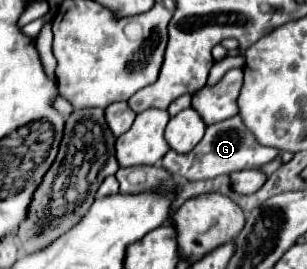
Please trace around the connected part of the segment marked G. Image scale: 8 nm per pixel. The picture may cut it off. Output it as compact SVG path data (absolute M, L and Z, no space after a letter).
M236 115L236 117L208 125L202 141L190 153L180 155L176 151L168 151L162 159L162 167L170 171L170 175L178 175L188 181L200 181L200 179L214 179L218 175L230 175L234 171L260 169L262 165L270 163L278 155L280 155L280 149L260 145L242 123L242 117Z

